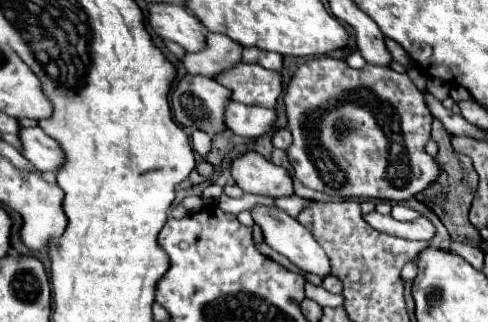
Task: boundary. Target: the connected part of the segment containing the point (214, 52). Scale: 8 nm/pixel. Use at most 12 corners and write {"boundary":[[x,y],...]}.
{"boundary":[[207,33],[207,45],[187,51],[187,73],[213,77],[241,61],[243,47]]}

